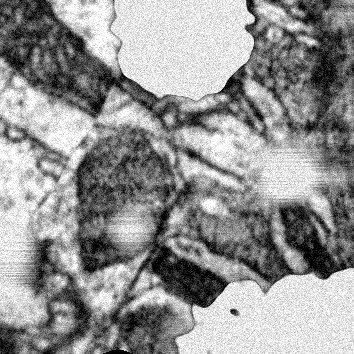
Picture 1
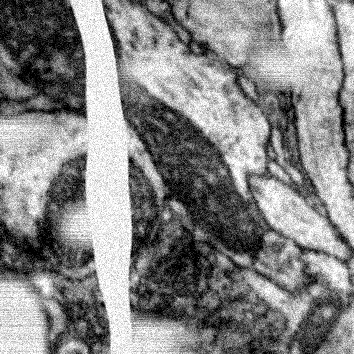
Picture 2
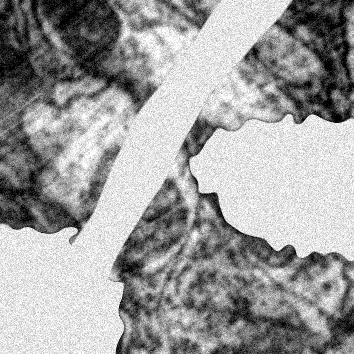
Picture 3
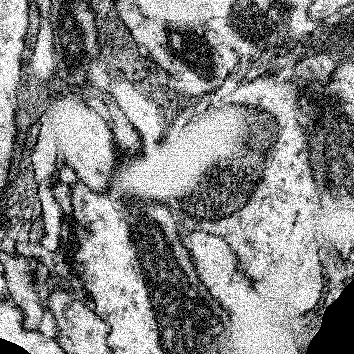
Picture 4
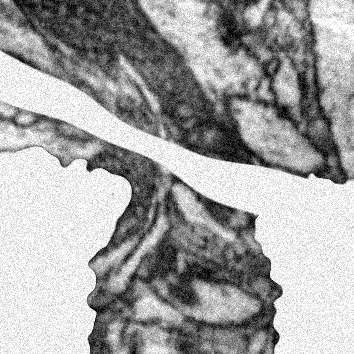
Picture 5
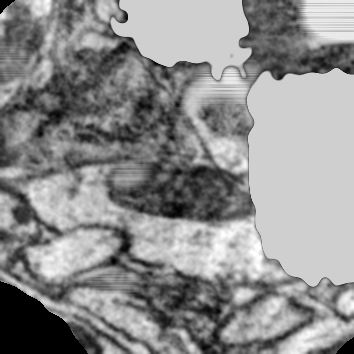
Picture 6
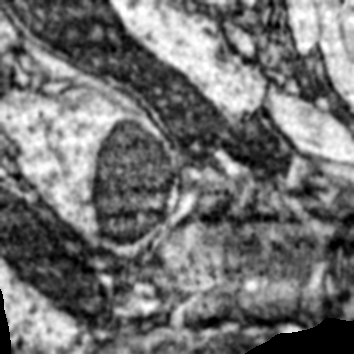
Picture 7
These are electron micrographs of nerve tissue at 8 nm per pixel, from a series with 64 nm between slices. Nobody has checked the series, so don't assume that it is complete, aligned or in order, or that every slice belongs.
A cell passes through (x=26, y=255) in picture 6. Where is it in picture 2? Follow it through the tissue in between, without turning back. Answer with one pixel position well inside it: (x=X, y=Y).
(x=288, y=213)

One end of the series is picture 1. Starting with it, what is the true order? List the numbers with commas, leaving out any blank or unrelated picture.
1, 4, 5, 7, 2, 3, 6

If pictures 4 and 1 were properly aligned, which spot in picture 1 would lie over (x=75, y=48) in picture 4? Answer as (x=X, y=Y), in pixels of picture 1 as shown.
(x=303, y=238)

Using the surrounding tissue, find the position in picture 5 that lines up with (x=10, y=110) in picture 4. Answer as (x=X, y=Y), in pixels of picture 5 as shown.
(x=336, y=125)

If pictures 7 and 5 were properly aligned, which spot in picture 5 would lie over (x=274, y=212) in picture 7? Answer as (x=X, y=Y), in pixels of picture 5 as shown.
(x=225, y=263)

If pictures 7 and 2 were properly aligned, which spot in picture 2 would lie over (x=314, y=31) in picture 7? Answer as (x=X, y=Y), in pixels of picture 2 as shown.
(x=311, y=91)

